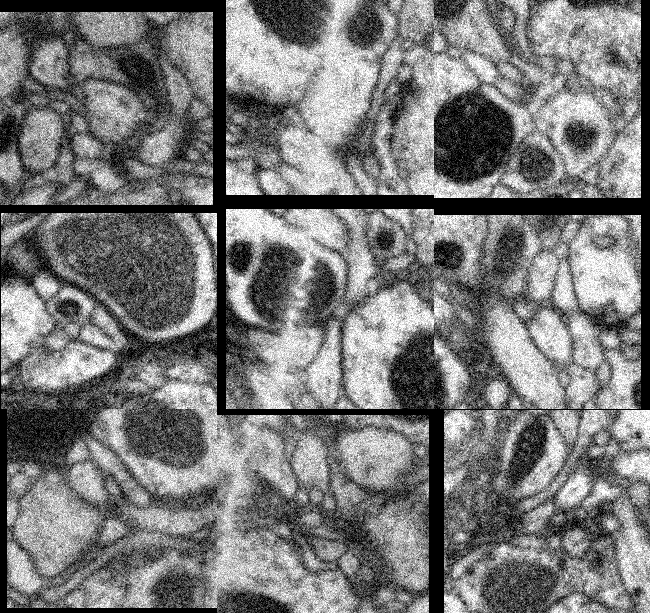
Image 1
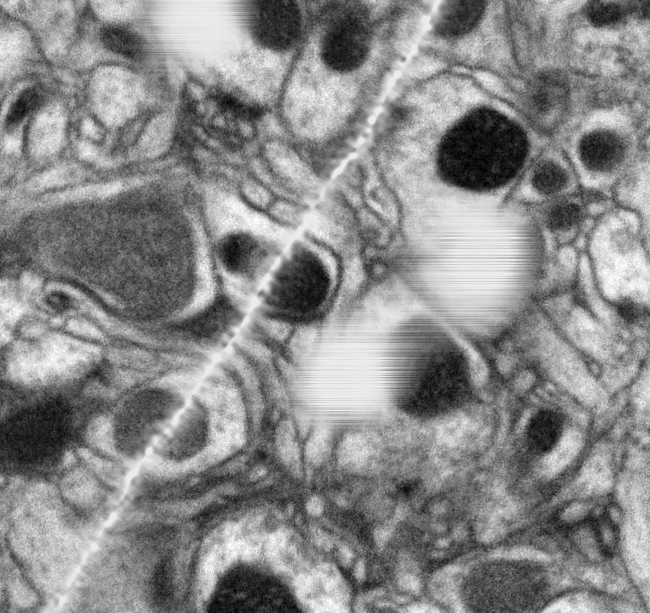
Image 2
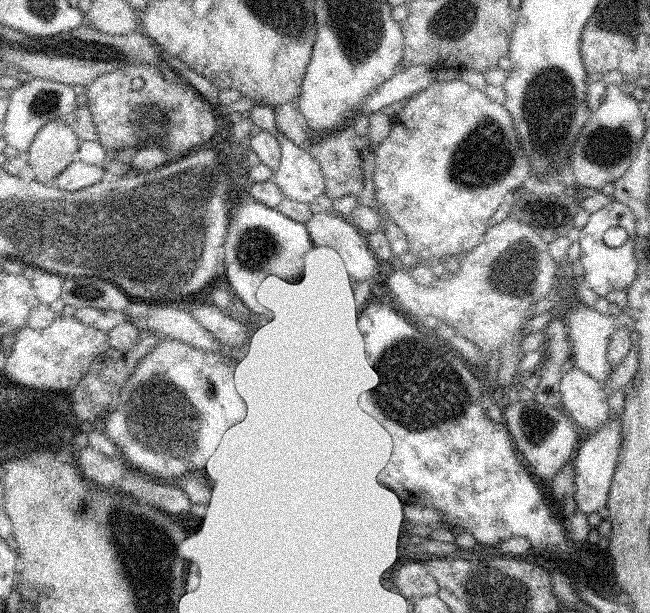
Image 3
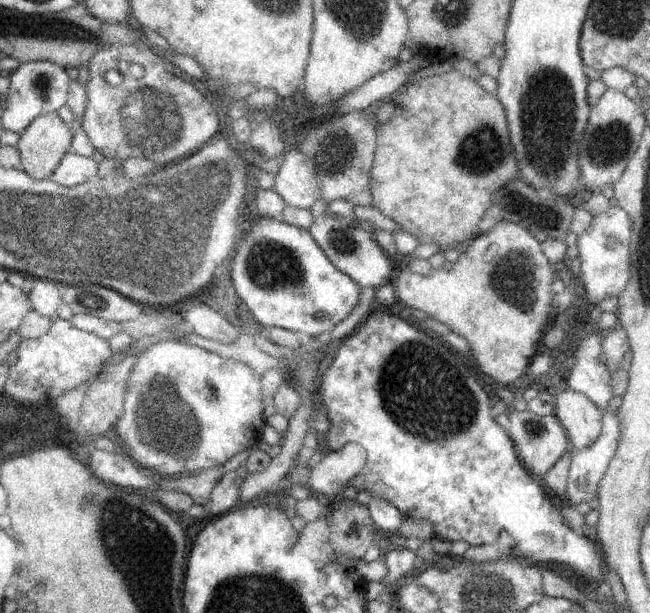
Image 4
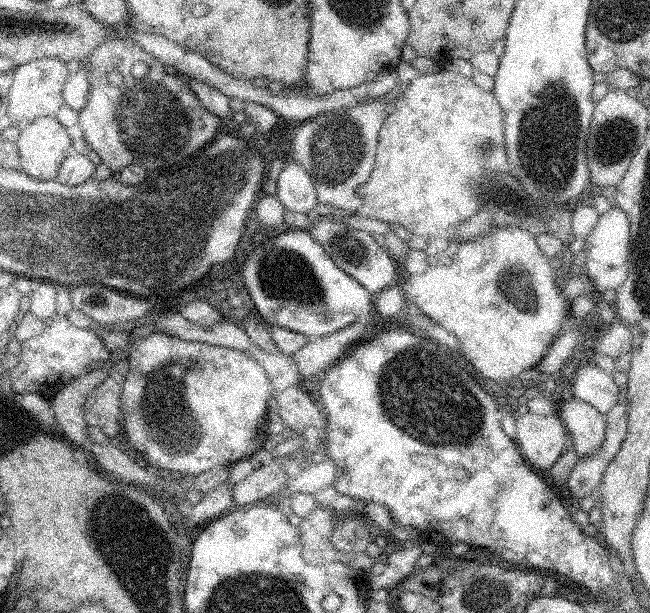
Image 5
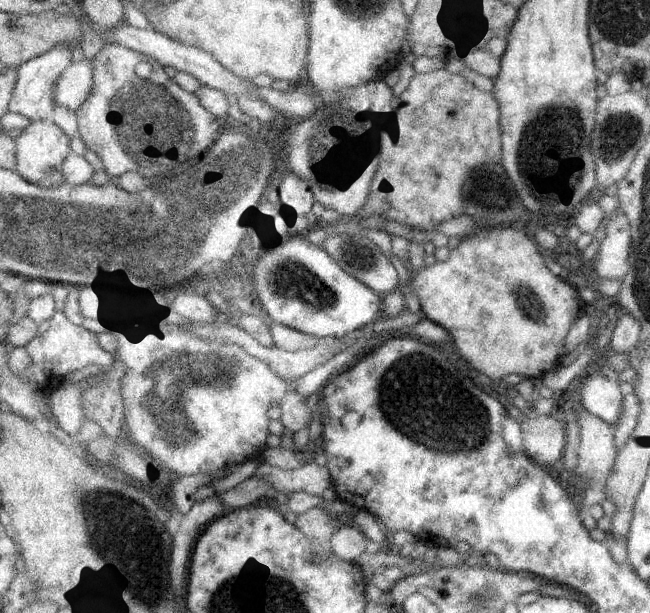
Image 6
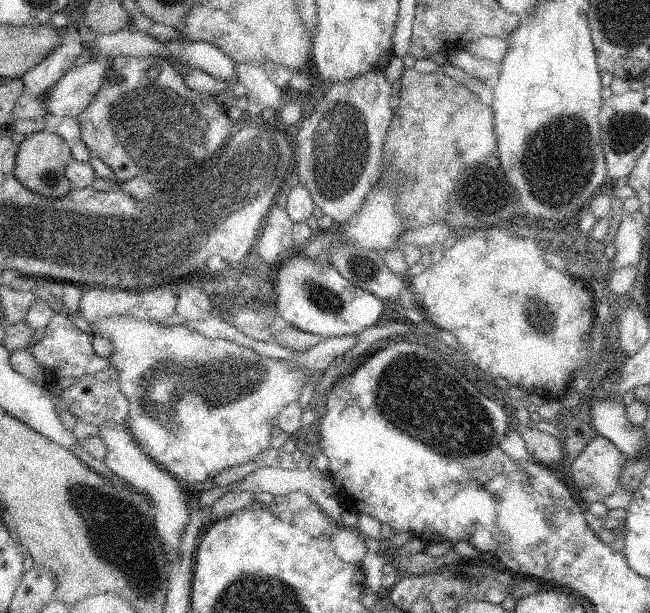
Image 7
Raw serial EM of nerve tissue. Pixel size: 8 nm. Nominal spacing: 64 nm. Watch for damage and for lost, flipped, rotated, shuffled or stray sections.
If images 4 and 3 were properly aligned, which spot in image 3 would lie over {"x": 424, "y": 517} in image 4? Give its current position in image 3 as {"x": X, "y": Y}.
{"x": 421, "y": 508}

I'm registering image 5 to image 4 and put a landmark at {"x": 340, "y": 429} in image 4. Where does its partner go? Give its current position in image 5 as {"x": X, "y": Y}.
{"x": 340, "y": 429}

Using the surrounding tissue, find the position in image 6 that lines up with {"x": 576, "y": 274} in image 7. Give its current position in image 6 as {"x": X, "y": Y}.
{"x": 569, "y": 276}

